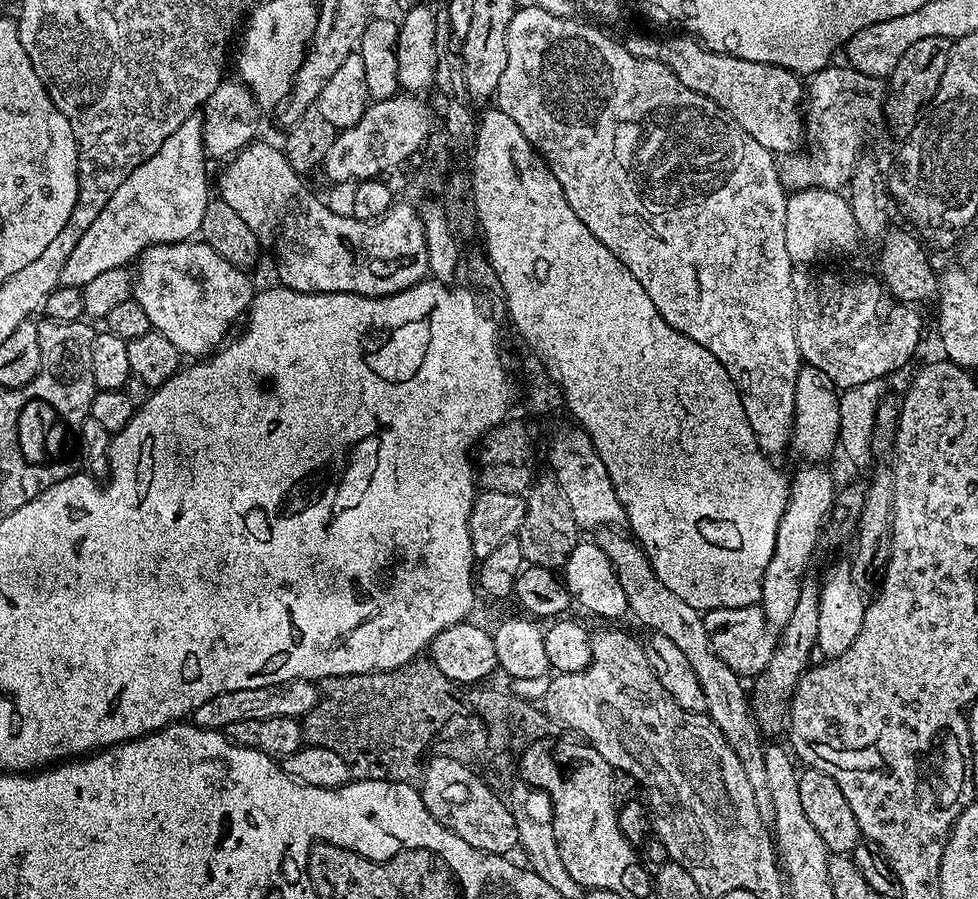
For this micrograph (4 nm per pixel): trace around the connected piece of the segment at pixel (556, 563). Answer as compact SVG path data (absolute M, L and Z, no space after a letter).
M541 475L525 495L526 514L523 516L523 524L519 527L516 539L527 565L560 570L565 567L571 551L578 545L582 530L574 522L574 514L570 510L570 502L566 502L562 486L555 475L547 475Z

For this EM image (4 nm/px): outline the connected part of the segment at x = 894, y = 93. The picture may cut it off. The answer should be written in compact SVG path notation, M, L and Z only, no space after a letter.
M921 38L914 42L906 54L902 54L898 66L886 80L886 95L884 98L884 118L887 131L897 136L897 141L903 142L910 130L918 122L920 113L928 107L938 90L938 82L942 82L942 74L946 64L950 62L952 41L946 38Z

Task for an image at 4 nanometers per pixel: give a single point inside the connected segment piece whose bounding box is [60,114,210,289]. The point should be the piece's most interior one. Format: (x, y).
(163, 201)

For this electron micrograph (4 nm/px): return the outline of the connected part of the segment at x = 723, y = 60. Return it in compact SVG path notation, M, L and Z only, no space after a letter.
M676 34L673 40L664 40L659 44L656 40L651 40L648 36L632 36L629 40L623 41L624 49L630 54L642 58L643 60L660 60L670 70L674 70L674 78L682 82L682 86L690 86L698 94L710 98L722 109L754 142L762 142L766 150L773 154L792 154L806 136L806 125L802 119L802 101L806 96L806 88L801 77L795 72L786 70L782 66L773 64L763 64L762 62L746 62L742 58L727 56L725 52L712 52L704 47L699 40L687 35Z

